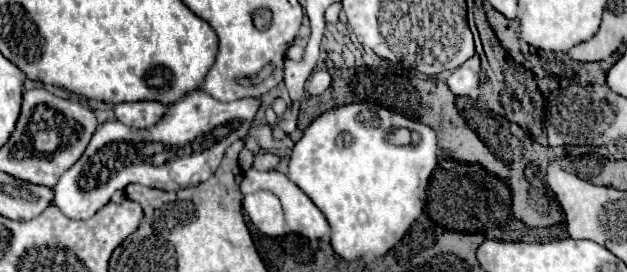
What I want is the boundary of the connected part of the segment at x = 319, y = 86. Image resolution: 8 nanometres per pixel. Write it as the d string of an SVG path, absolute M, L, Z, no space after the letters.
M315 70L309 78L307 92L311 96L321 96L329 86L331 86L331 74L327 70Z

